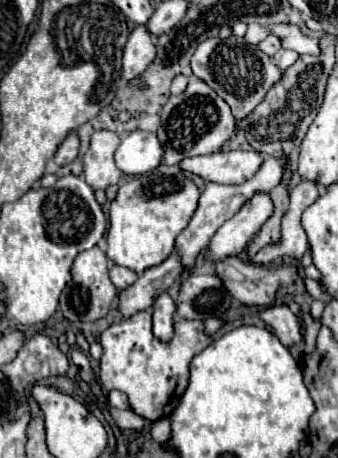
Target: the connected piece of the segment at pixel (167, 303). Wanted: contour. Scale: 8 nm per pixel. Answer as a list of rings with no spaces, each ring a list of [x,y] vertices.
[[[162,293],[162,297],[154,297],[152,305],[152,323],[154,323],[154,335],[162,341],[168,341],[172,337],[172,321],[174,321],[174,301],[168,293]]]

